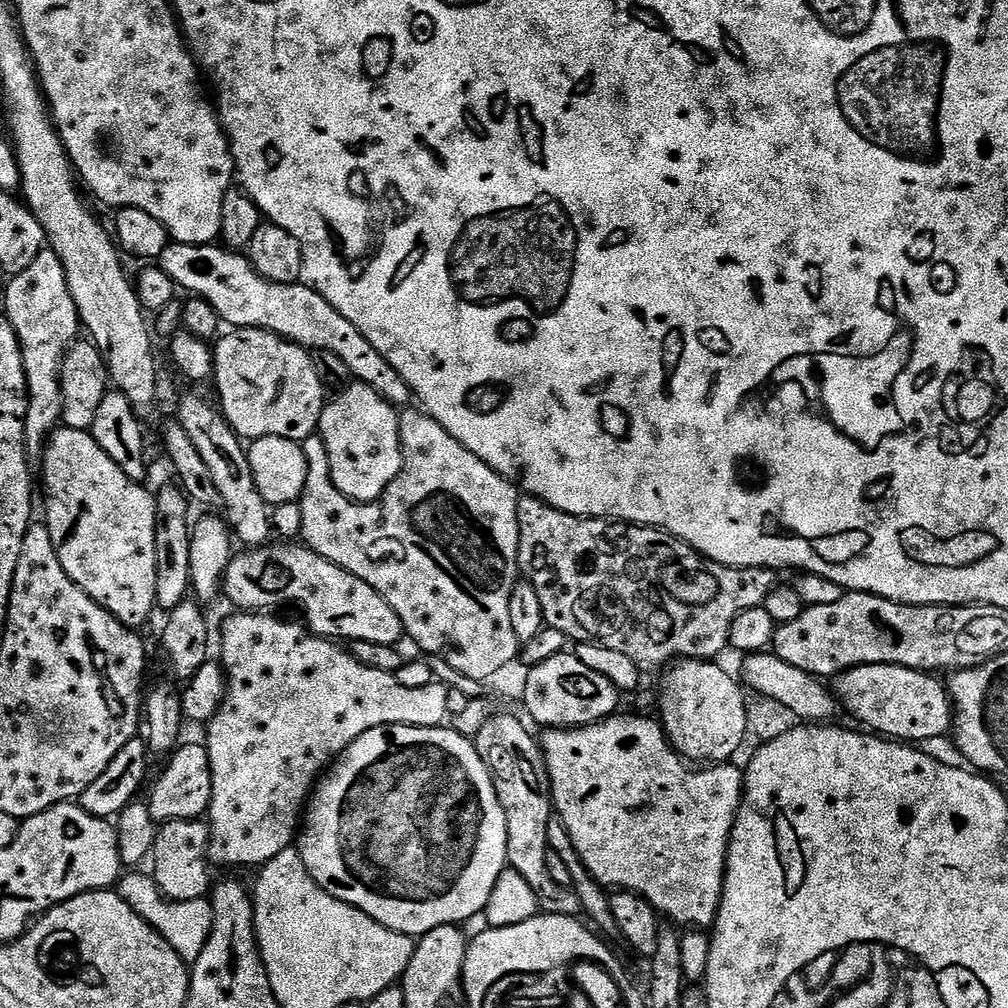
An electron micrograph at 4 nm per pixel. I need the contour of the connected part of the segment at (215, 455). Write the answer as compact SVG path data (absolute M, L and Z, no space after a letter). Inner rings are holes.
M186 394L178 402L178 416L176 422L182 426L190 440L198 449L198 454L202 455L202 460L210 470L210 478L214 478L214 486L218 486L220 504L224 508L223 515L226 523L234 533L235 539L240 540L249 549L262 548L269 543L268 539L273 539L274 529L272 527L272 513L270 505L258 494L258 486L254 486L254 474L250 474L250 462L245 445L241 437L237 436L236 431L228 424L228 419L213 403L208 404L204 399L196 394Z

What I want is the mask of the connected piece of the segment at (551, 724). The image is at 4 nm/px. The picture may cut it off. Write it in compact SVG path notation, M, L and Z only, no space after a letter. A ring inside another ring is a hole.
M571 651L559 652L554 658L542 662L529 670L526 692L522 701L522 708L529 712L533 725L544 724L545 729L549 728L585 728L588 724L597 724L599 720L607 720L609 716L617 711L616 708L622 700L622 694L610 682L610 678L602 678L590 670Z

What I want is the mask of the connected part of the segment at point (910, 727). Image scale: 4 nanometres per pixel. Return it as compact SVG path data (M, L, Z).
M867 664L841 672L831 681L830 688L837 705L844 708L869 733L901 742L920 742L916 740L936 740L953 731L954 709L952 697L948 695L945 681L935 680L935 675L921 672L919 668L907 668L897 664Z

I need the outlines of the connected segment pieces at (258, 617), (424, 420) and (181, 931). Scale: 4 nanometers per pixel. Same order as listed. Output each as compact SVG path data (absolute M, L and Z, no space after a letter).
M248 610L232 615L236 616L230 617L225 622L224 633L220 636L221 658L219 657L219 659L222 661L226 677L224 703L220 705L214 718L208 721L206 725L206 731L208 731L206 747L210 758L210 774L212 775L212 801L206 813L206 823L211 829L208 855L213 865L256 864L256 866L263 866L275 855L293 847L298 836L298 829L302 824L306 805L321 779L322 773L339 757L341 752L346 751L362 734L387 724L405 724L415 728L441 727L449 719L448 707L446 706L448 688L442 683L433 682L430 686L418 686L415 690L410 690L410 686L402 686L402 682L398 682L395 675L372 669L370 666L356 660L347 647L323 636L312 635L303 623L300 623L301 625L291 624L288 620L279 620L276 617L279 615L276 614L253 614Z
M404 410L399 413L400 449L404 459L400 472L394 478L394 482L390 482L390 486L386 486L384 493L377 500L371 500L369 504L354 501L336 489L332 481L332 471L326 454L326 446L320 441L319 435L313 434L302 441L306 462L308 463L308 473L306 474L304 493L301 494L298 501L302 510L300 536L303 543L311 548L313 552L338 566L342 566L342 570L350 570L350 574L362 578L362 582L374 586L374 590L378 590L378 594L382 594L382 598L386 598L388 605L396 611L407 639L409 641L412 639L424 651L421 653L428 656L440 656L454 670L458 670L458 673L465 675L467 678L484 681L490 674L496 673L497 669L505 666L506 662L517 659L522 652L522 642L514 634L514 622L510 622L510 594L514 590L518 579L518 565L520 562L518 558L518 542L520 541L518 489L511 480L504 479L493 468L486 466L486 462L482 462L482 458L478 458L473 452L466 450L466 446L462 446L462 442L458 442L458 438L451 436L434 417L420 410L417 410L417 412L408 411L412 410Z
M143 872L125 873L119 880L117 892L139 917L143 918L156 932L162 934L167 944L183 958L193 964L201 956L212 929L212 903L205 897L192 901L174 902L163 895L151 875Z

